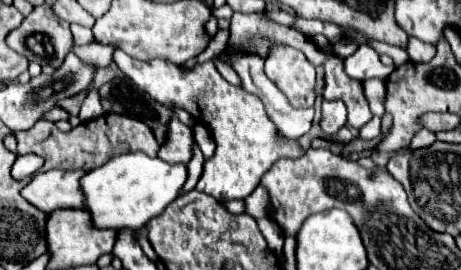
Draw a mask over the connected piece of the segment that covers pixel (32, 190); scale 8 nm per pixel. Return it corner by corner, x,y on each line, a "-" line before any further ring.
51,169
37,173
33,181
23,189
23,195
25,199
29,199
29,203
45,213
61,207
83,207
85,193
81,189
81,177
85,173
87,169

